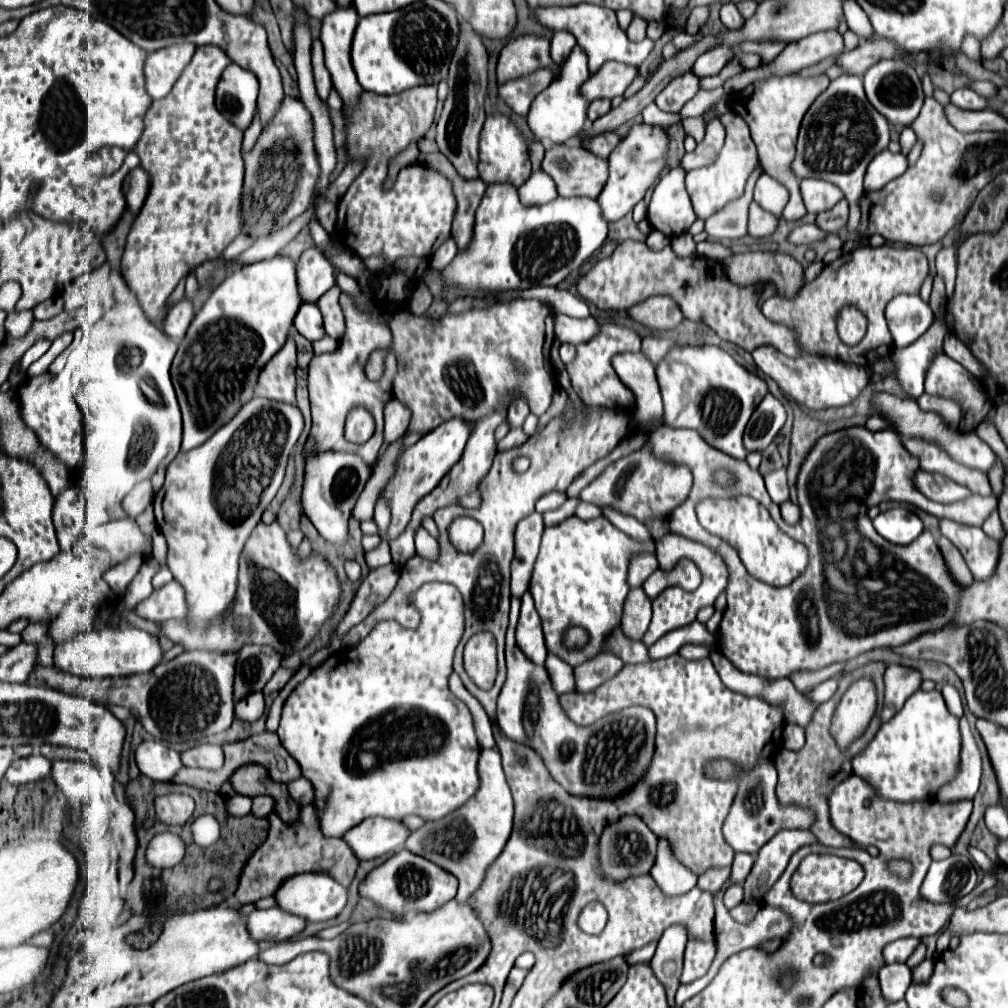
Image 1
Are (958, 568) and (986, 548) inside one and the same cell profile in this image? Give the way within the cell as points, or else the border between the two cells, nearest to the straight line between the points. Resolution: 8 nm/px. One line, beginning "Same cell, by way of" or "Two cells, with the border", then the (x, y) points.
Two cells, with the border (939, 534), (946, 536), (961, 551), (961, 554), (964, 556), (965, 562), (967, 563), (967, 566), (969, 567), (969, 570), (971, 571), (974, 580)

